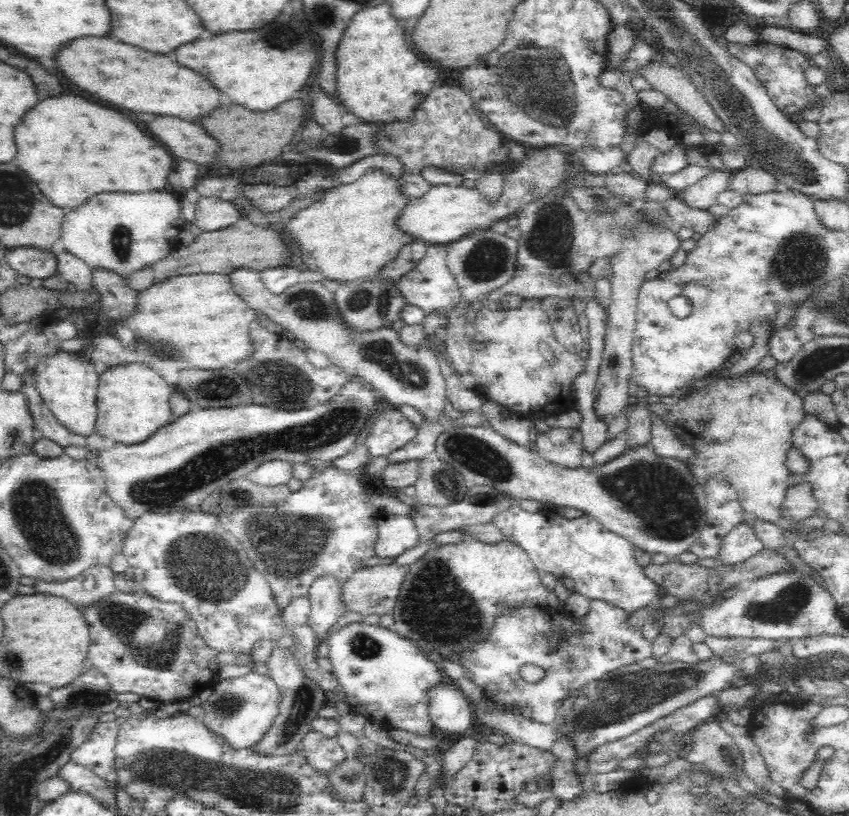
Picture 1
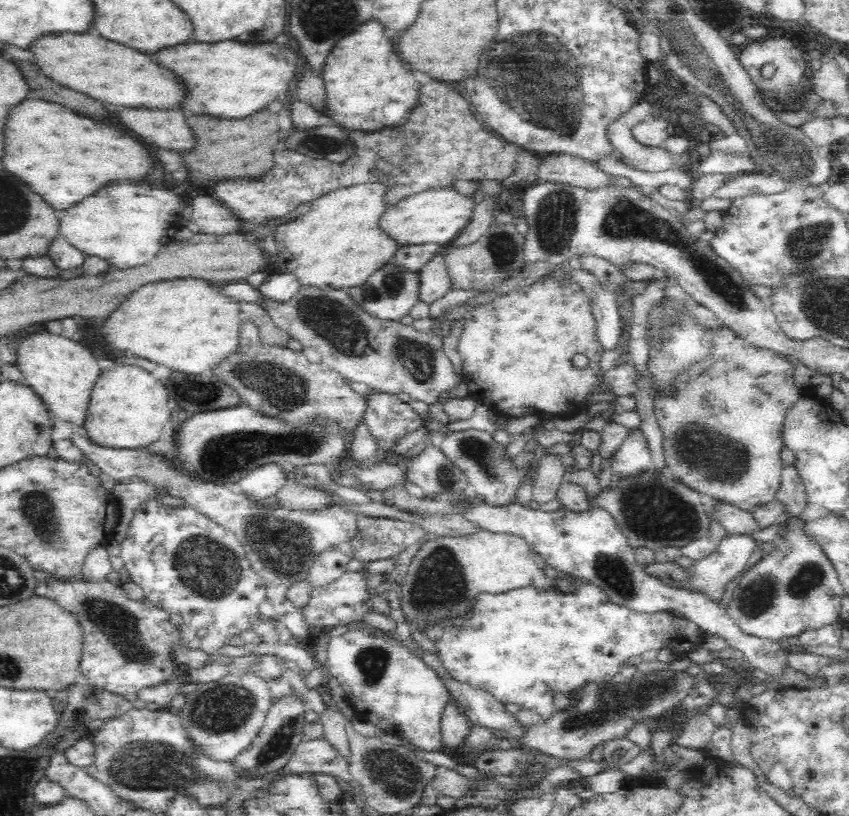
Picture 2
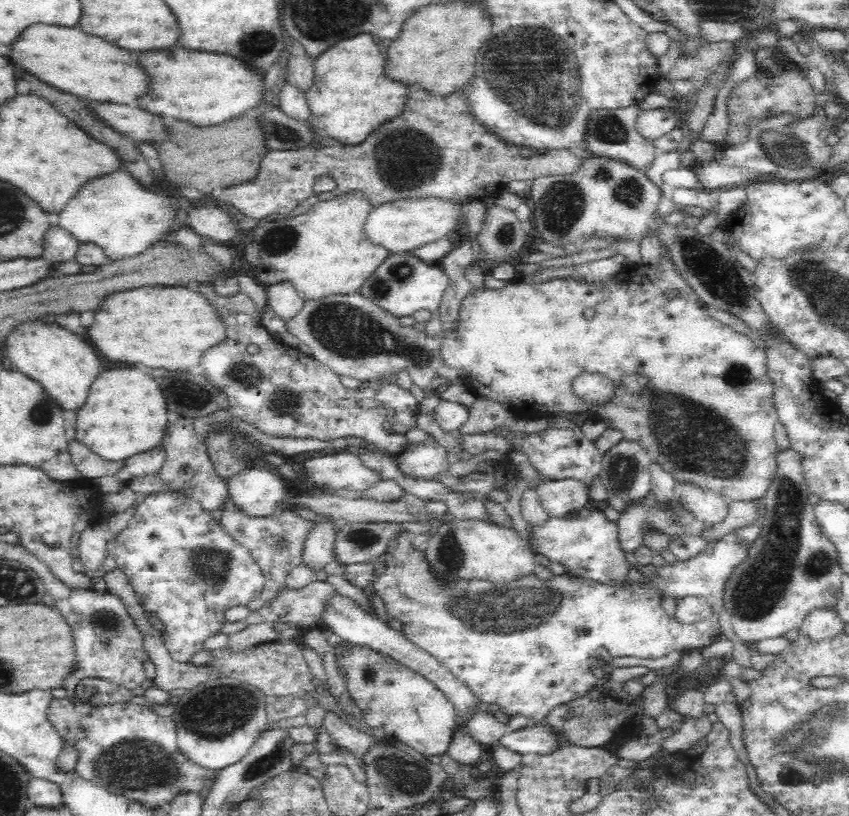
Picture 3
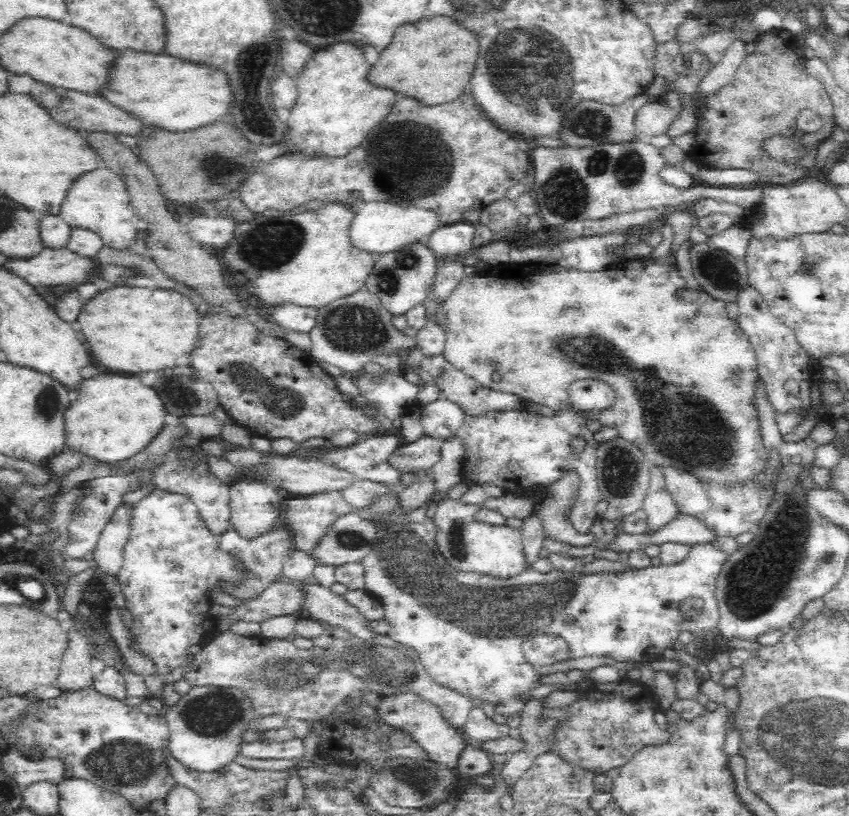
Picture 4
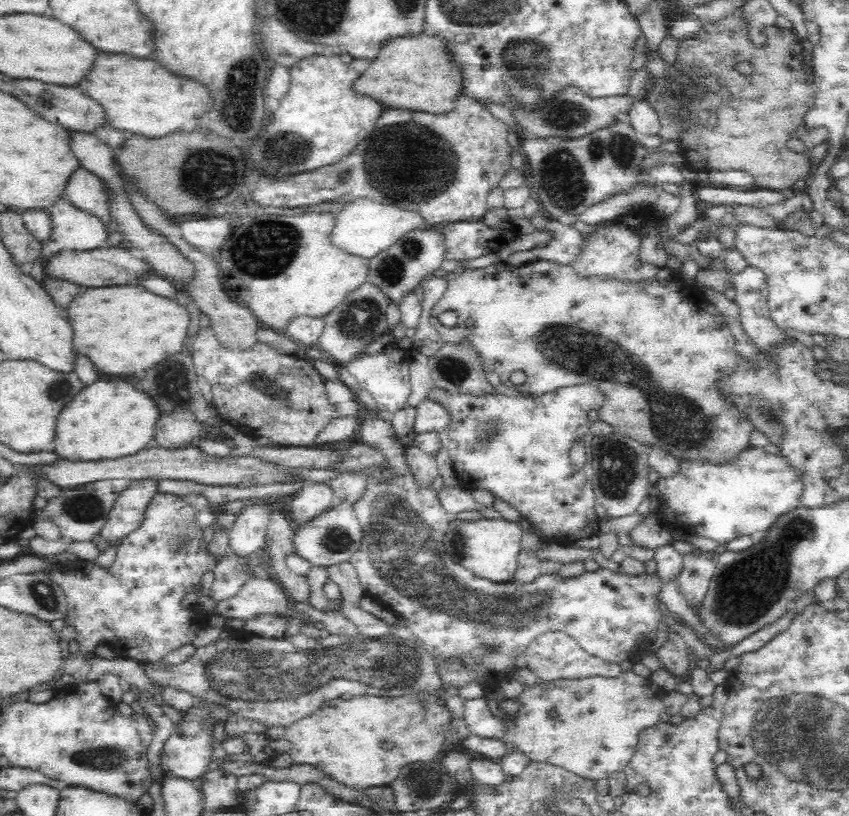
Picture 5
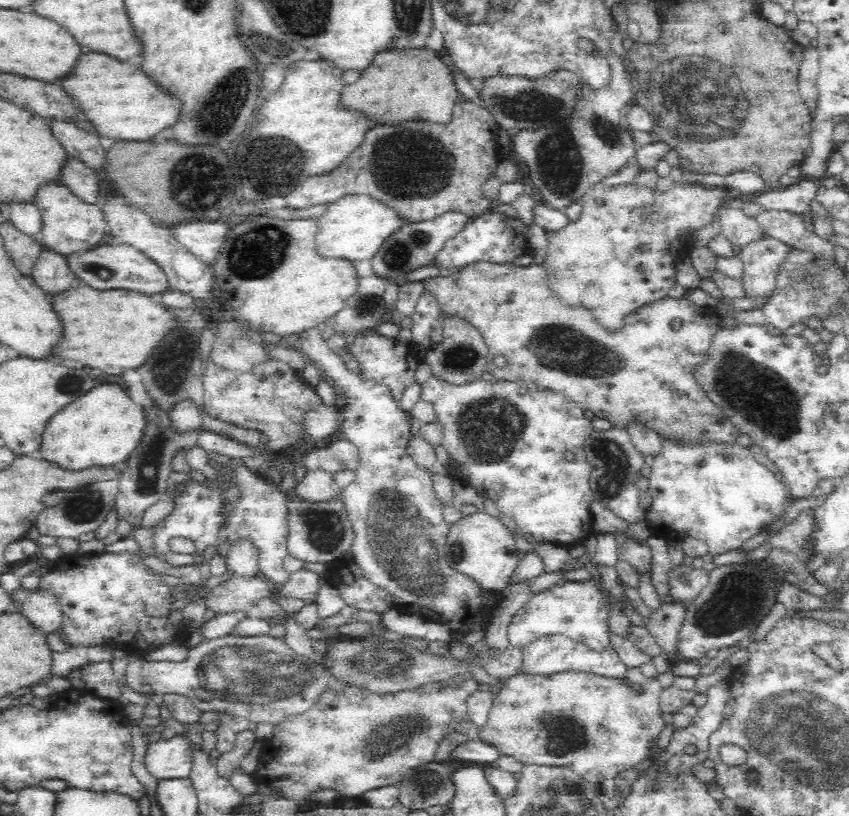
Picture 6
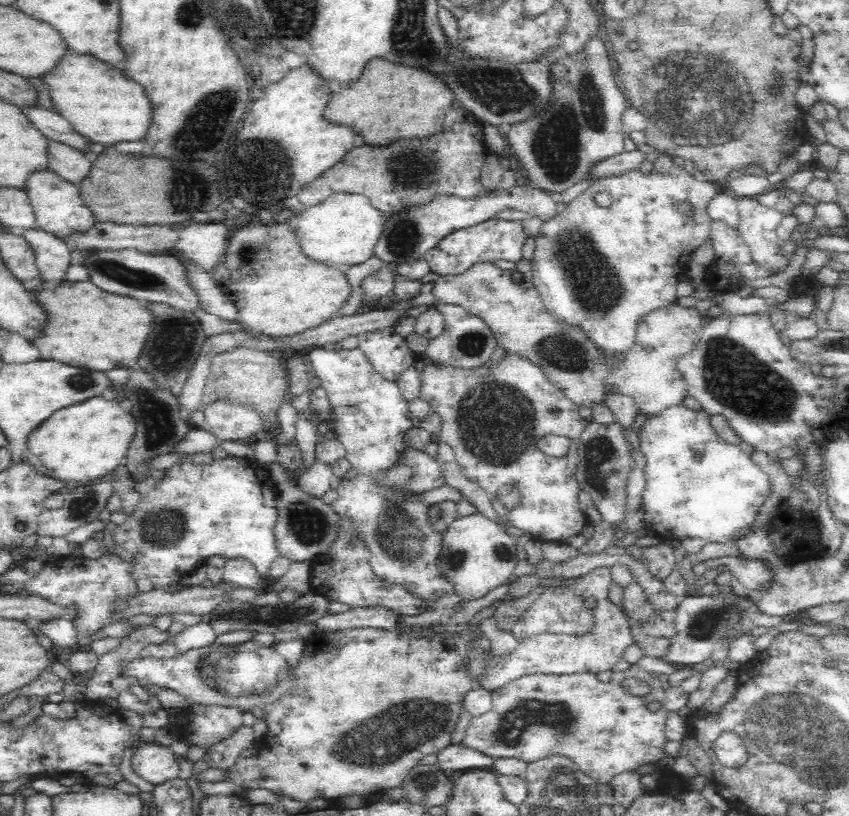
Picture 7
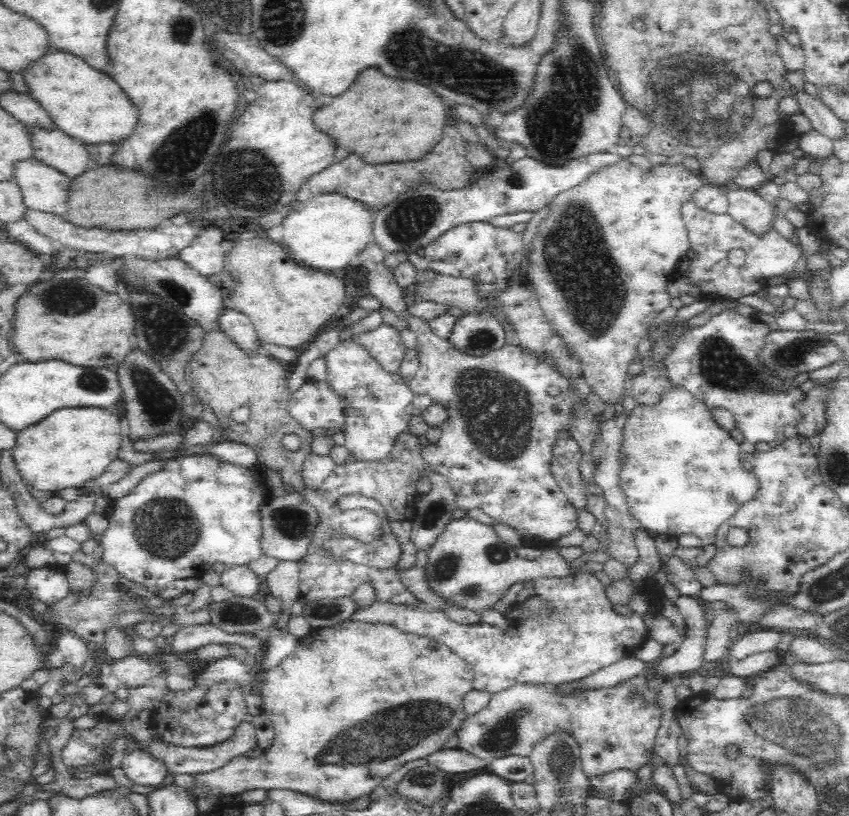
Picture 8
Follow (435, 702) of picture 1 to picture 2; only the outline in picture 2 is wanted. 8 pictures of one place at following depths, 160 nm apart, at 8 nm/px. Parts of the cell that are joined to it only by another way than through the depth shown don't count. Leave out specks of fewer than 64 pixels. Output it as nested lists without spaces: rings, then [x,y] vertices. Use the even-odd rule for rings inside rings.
[[[448,702],[442,712],[442,720],[440,720],[445,750],[460,750],[464,746],[471,727],[469,720],[458,710],[455,703]]]

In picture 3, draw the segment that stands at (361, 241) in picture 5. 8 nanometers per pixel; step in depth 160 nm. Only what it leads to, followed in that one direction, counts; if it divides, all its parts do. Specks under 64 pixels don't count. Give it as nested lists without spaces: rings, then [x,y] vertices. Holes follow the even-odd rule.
[[[441,198],[402,199],[373,205],[364,221],[365,239],[370,244],[387,250],[387,254],[414,251],[427,242],[441,236],[456,234],[460,203],[448,202]]]

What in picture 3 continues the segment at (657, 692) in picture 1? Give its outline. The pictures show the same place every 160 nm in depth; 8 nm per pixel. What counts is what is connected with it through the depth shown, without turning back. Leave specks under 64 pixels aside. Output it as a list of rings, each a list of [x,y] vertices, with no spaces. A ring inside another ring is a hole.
[[[542,724],[528,725],[514,731],[512,728],[503,734],[495,745],[508,748],[518,754],[547,753],[561,746],[557,736]]]

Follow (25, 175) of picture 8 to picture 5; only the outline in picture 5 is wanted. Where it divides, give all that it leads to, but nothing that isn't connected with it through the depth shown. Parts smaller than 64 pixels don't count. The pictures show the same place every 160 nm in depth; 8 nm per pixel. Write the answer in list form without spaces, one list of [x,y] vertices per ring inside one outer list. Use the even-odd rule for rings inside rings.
[[[65,194],[58,197],[48,208],[49,223],[51,224],[51,231],[49,235],[41,241],[41,253],[32,264],[32,271],[29,273],[30,277],[34,278],[38,284],[42,284],[44,278],[44,266],[50,258],[54,258],[60,251],[90,251],[93,248],[100,248],[106,243],[106,238],[109,235],[109,229],[104,223],[104,219],[80,209],[68,200]]]

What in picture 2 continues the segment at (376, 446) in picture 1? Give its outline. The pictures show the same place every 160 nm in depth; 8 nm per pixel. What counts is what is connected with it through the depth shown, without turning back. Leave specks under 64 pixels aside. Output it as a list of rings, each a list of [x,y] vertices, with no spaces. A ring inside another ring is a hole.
[[[370,391],[363,418],[378,447],[390,452],[392,444],[422,427],[422,417],[397,394]]]

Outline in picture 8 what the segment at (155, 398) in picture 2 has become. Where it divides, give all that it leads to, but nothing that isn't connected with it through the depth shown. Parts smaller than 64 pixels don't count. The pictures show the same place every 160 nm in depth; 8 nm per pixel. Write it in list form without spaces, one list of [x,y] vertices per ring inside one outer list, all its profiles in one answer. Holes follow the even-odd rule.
[[[60,408],[37,424],[15,432],[11,460],[17,474],[36,495],[76,488],[100,476],[117,458],[122,446],[120,417],[101,408]]]

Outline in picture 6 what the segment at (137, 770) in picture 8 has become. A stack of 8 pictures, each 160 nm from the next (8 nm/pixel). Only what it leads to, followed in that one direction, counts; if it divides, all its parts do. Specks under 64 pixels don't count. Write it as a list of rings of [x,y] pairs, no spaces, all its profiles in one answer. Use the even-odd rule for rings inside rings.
[[[181,734],[148,744],[144,766],[157,780],[183,779],[191,767],[188,749],[190,740]]]

